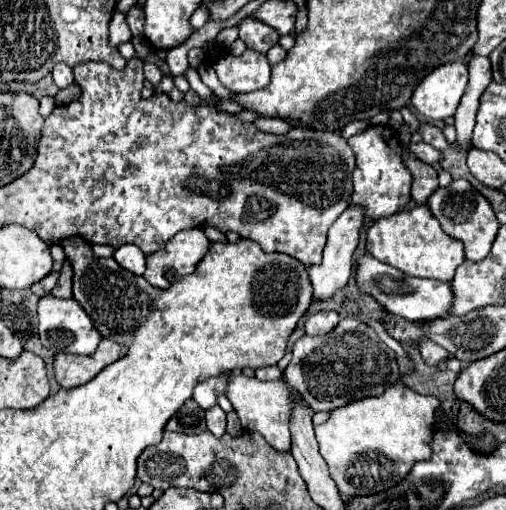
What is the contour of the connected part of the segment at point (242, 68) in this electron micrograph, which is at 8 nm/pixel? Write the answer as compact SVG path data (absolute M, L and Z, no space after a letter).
M245 51L239 57L231 53L219 53L213 67L225 89L233 93L265 89L271 75L271 65L267 57L259 55L257 51Z

